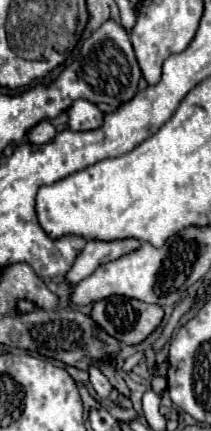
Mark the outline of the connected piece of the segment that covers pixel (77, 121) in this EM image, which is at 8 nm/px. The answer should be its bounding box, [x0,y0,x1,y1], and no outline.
[66,100,104,130]

